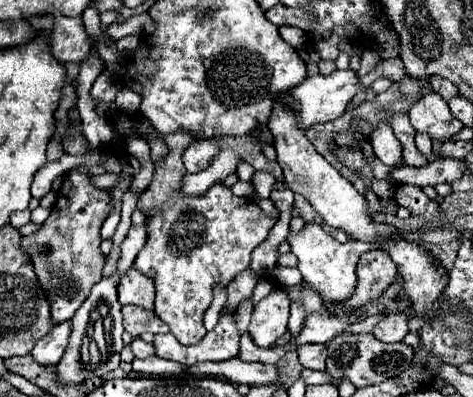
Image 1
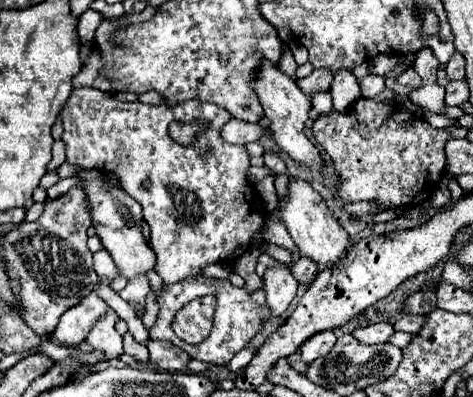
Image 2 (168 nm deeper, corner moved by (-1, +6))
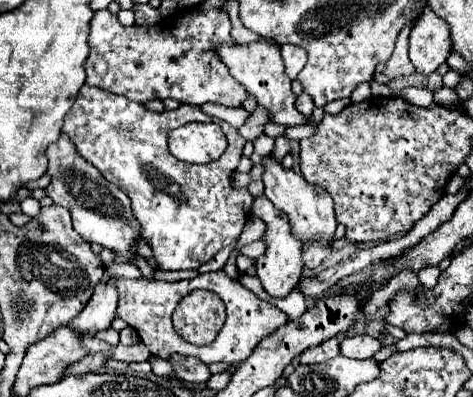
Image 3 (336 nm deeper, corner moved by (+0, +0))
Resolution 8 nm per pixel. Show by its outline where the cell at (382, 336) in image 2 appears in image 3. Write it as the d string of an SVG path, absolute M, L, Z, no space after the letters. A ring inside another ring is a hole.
M355 335L341 341L341 355L349 359L371 359L379 349L379 341L369 335Z

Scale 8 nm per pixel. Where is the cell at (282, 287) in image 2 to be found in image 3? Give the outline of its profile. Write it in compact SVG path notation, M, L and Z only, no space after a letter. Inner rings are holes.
M257 197L251 205L251 213L265 223L265 233L263 233L261 239L265 241L267 251L265 251L265 255L261 255L255 261L257 277L261 279L261 285L267 291L269 297L285 297L285 295L291 293L291 289L301 279L301 273L303 273L303 257L301 257L303 243L301 243L301 239L297 239L291 233L291 225L289 225L287 215L283 211L279 211L267 197Z

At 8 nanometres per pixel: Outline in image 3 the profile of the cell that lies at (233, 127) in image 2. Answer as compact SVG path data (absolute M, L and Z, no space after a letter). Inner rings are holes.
M257 105L257 107L255 107L255 111L253 111L253 113L249 113L249 119L247 119L247 121L245 121L245 125L239 129L239 133L241 133L247 141L255 141L255 139L263 133L263 129L265 129L265 123L267 123L267 121L271 121L269 111L267 111L265 107Z

